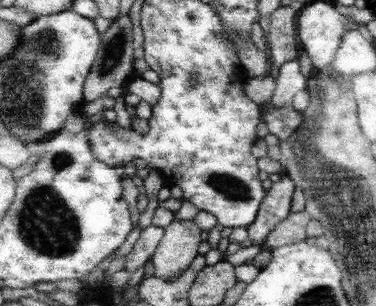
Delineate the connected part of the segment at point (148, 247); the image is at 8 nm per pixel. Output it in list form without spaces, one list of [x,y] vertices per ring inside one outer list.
[[[153,224],[144,228],[134,244],[133,251],[124,259],[123,272],[131,276],[139,268],[143,268],[147,260],[153,256],[153,252],[157,250],[159,242],[163,240],[163,234],[165,230]]]

